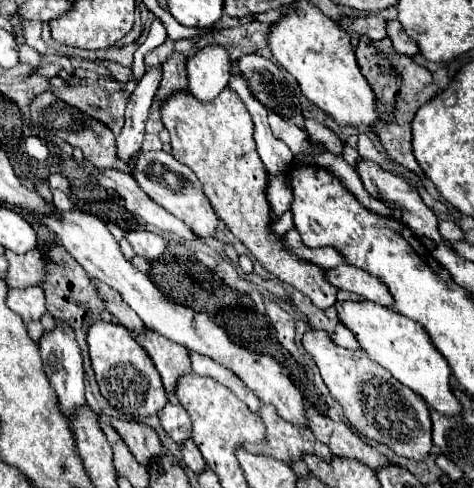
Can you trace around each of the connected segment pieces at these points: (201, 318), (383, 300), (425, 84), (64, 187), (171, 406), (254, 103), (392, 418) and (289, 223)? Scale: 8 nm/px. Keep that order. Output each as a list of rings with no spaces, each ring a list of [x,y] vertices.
[[[56,210],[56,212],[60,214],[60,220],[58,218],[46,218],[46,216],[40,216],[40,214],[36,214],[36,216],[40,218],[42,224],[46,224],[58,236],[60,244],[82,264],[82,268],[88,272],[90,278],[100,280],[100,282],[108,284],[110,288],[118,290],[122,294],[124,302],[144,320],[144,324],[148,328],[156,330],[158,334],[162,334],[164,338],[168,338],[172,342],[182,344],[190,352],[198,352],[202,356],[212,358],[214,362],[220,362],[222,366],[228,366],[228,370],[232,370],[244,384],[248,384],[248,388],[264,404],[272,404],[284,420],[294,422],[294,426],[300,426],[300,428],[310,428],[308,418],[306,418],[304,396],[290,382],[290,378],[284,374],[284,368],[276,360],[272,360],[270,356],[254,354],[250,350],[236,346],[226,336],[226,332],[208,318],[208,314],[194,312],[186,306],[174,304],[168,298],[164,298],[164,294],[150,282],[150,278],[146,274],[142,274],[140,270],[136,270],[130,264],[130,260],[124,258],[118,242],[108,232],[104,222],[100,222],[96,216],[80,212],[80,210],[70,210],[70,212]]]
[[[350,264],[336,266],[336,268],[328,270],[328,280],[338,290],[348,290],[348,292],[360,294],[366,300],[372,300],[376,304],[382,304],[382,306],[394,304],[394,298],[392,298],[388,286],[380,278],[368,274],[366,270],[360,270],[358,266],[350,266]]]
[[[360,36],[358,48],[356,48],[356,58],[358,58],[358,66],[364,74],[364,78],[368,80],[368,84],[372,86],[372,90],[376,92],[380,106],[384,106],[384,110],[388,112],[388,116],[376,124],[376,134],[382,142],[382,146],[386,148],[388,156],[398,162],[400,166],[408,168],[410,172],[418,174],[420,178],[424,178],[414,154],[412,154],[412,118],[416,114],[416,110],[420,106],[424,106],[432,96],[436,96],[438,88],[432,82],[432,74],[426,68],[416,66],[408,56],[396,54],[396,50],[392,48],[392,42],[388,38],[382,40],[370,40]]]
[[[53,173],[48,177],[48,183],[51,189],[59,189],[66,195],[70,195],[70,185],[68,180],[60,173]]]
[[[168,402],[160,414],[162,428],[166,434],[176,442],[184,444],[192,436],[192,422],[188,418],[188,412],[178,402]]]
[[[230,74],[230,80],[228,80],[226,88],[238,94],[238,98],[246,104],[246,108],[248,108],[252,120],[254,120],[254,140],[256,140],[258,154],[260,154],[266,170],[270,174],[282,174],[282,172],[286,172],[290,168],[294,156],[288,150],[288,146],[284,142],[276,140],[274,134],[270,132],[270,126],[266,122],[268,110],[250,94],[250,88],[244,82],[244,78]]]
[[[308,330],[302,338],[304,350],[316,362],[332,398],[342,406],[346,420],[368,440],[382,442],[398,456],[424,460],[432,448],[430,410],[410,388],[392,378],[388,370],[372,362],[364,350],[348,350],[332,342],[326,330]]]
[[[290,210],[286,211],[278,221],[273,222],[270,226],[276,234],[283,236],[288,230],[294,227],[293,215]]]

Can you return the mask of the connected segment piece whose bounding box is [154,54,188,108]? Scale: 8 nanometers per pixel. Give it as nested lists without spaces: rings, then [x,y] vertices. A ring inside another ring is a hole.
[[[172,54],[162,66],[162,80],[160,80],[160,86],[156,90],[154,104],[160,108],[170,94],[184,90],[186,86],[188,86],[186,60],[182,54]]]

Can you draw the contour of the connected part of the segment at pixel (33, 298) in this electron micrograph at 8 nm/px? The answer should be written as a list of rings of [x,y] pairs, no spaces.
[[[24,288],[24,290],[8,290],[8,306],[22,316],[24,324],[32,320],[40,320],[46,314],[46,302],[42,288]]]

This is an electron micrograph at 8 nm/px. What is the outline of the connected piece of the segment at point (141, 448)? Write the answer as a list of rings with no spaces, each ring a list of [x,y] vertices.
[[[110,418],[110,422],[140,464],[146,466],[152,456],[156,456],[164,450],[158,440],[158,434],[150,426],[146,426],[142,422],[120,420],[120,418]]]

